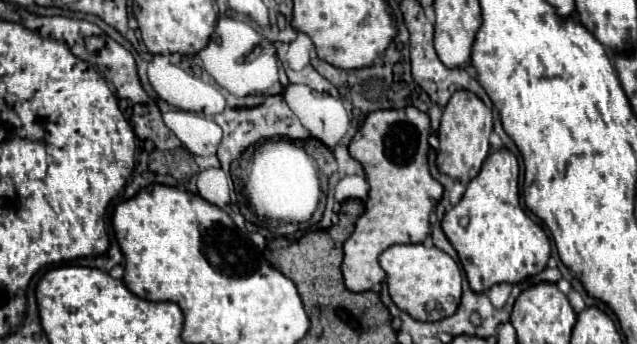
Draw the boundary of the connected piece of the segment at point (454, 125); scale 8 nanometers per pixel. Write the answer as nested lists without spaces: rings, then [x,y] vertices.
[[[458,90],[458,94],[454,94],[450,98],[450,102],[446,104],[444,114],[442,114],[442,122],[440,122],[440,130],[438,130],[440,152],[436,158],[438,170],[458,182],[468,184],[472,178],[476,178],[476,174],[482,168],[482,162],[490,154],[490,144],[488,144],[490,132],[492,132],[490,108],[486,108],[484,102],[476,94],[472,94],[468,90]]]

